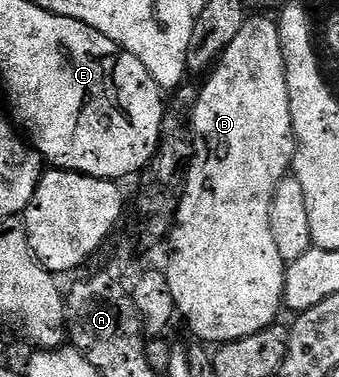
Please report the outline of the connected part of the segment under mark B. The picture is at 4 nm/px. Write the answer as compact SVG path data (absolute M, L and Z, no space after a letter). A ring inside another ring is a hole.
M250 16L245 22L243 31L231 39L225 49L225 54L217 62L215 68L204 78L205 86L197 97L197 106L193 109L193 160L189 163L189 172L185 178L185 194L177 212L177 221L173 225L171 242L173 254L169 257L169 269L166 277L171 287L171 295L177 304L177 313L185 316L189 329L196 340L201 343L224 343L238 341L247 335L255 335L278 320L277 312L282 312L285 300L285 270L286 261L275 248L275 238L271 235L271 199L275 195L275 187L290 172L293 164L293 154L297 152L297 136L293 134L293 115L289 84L285 74L285 42L282 30L269 17Z

